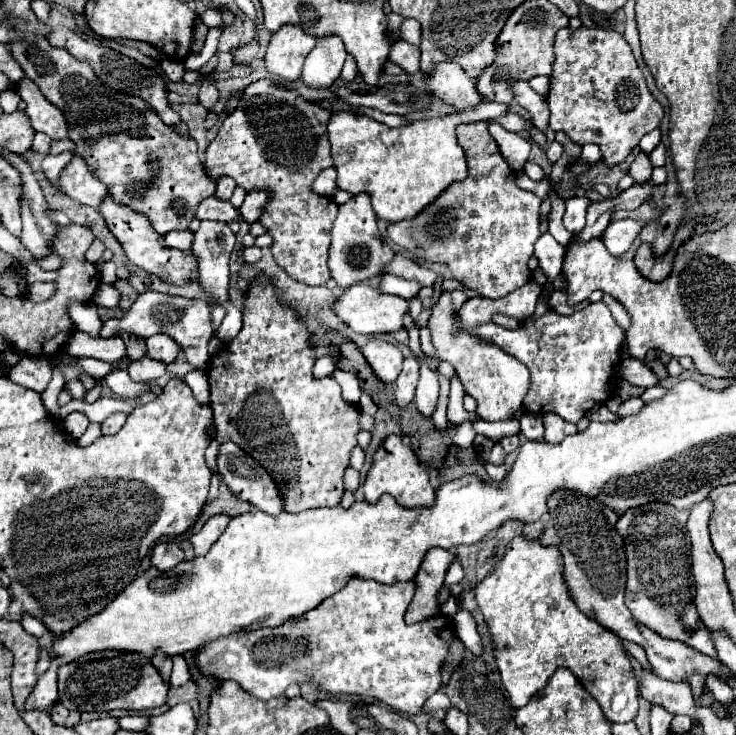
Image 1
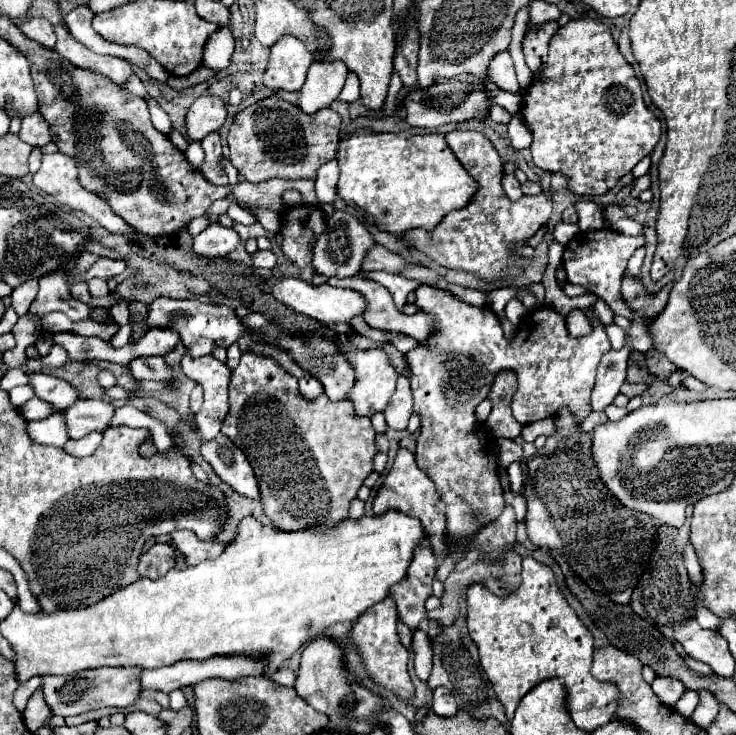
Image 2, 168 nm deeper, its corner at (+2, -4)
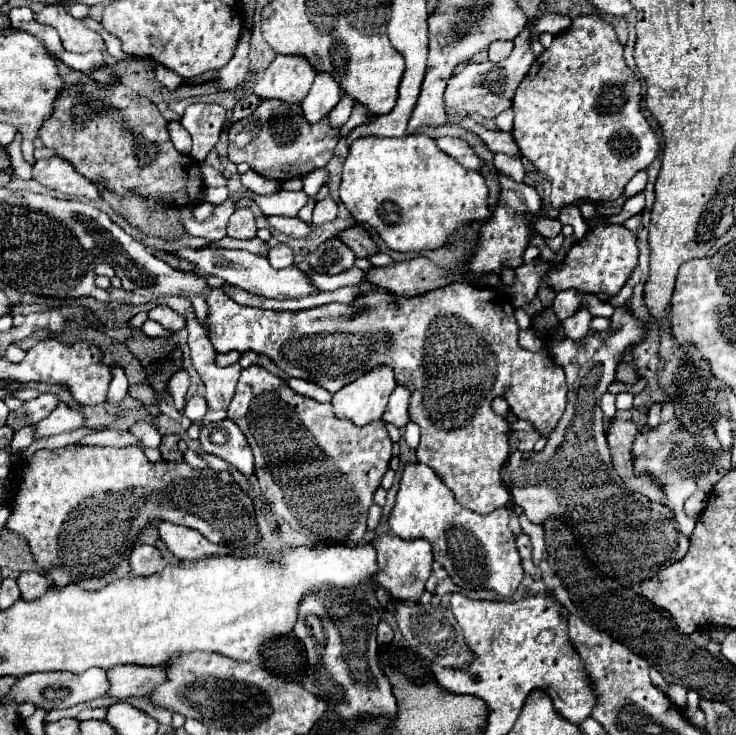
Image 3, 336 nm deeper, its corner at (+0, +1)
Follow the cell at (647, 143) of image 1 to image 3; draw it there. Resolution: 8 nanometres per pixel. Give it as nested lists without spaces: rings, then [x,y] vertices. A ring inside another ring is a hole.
[[[640,170],[640,172],[636,172],[636,174],[630,178],[630,182],[628,182],[626,188],[624,188],[624,194],[626,194],[626,196],[632,196],[632,194],[644,190],[644,186],[646,186],[646,170]]]

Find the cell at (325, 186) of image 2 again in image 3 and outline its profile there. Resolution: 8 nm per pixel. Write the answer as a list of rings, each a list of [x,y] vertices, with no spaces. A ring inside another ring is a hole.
[[[316,168],[316,170],[312,170],[310,174],[304,176],[304,192],[306,192],[310,198],[314,198],[316,192],[318,192],[322,186],[328,184],[328,180],[330,180],[330,172],[328,172],[326,168]]]

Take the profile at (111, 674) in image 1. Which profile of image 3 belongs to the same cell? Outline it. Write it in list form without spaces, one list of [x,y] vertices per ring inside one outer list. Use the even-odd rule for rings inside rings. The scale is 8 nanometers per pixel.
[[[90,668],[82,674],[72,674],[72,672],[38,672],[38,674],[28,674],[22,676],[14,690],[6,696],[6,700],[16,700],[20,702],[34,702],[38,708],[44,710],[54,710],[54,708],[70,708],[80,702],[92,702],[96,698],[102,698],[108,694],[110,680],[106,676],[106,670],[100,668]]]

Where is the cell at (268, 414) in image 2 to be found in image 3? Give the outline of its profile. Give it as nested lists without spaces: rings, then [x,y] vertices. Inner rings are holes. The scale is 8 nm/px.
[[[256,364],[242,368],[236,394],[228,408],[228,418],[242,430],[252,448],[260,490],[274,514],[316,544],[354,544],[364,538],[366,512],[372,504],[372,494],[380,486],[380,478],[388,470],[392,458],[392,440],[382,420],[358,428],[348,418],[334,416],[332,404],[320,404],[296,394],[286,380]]]

